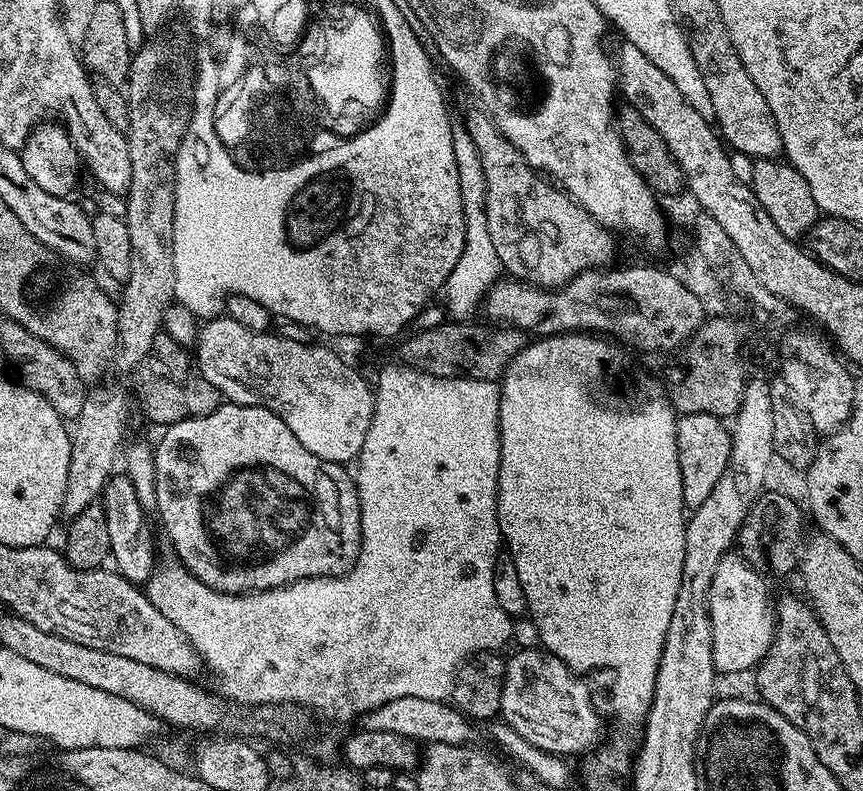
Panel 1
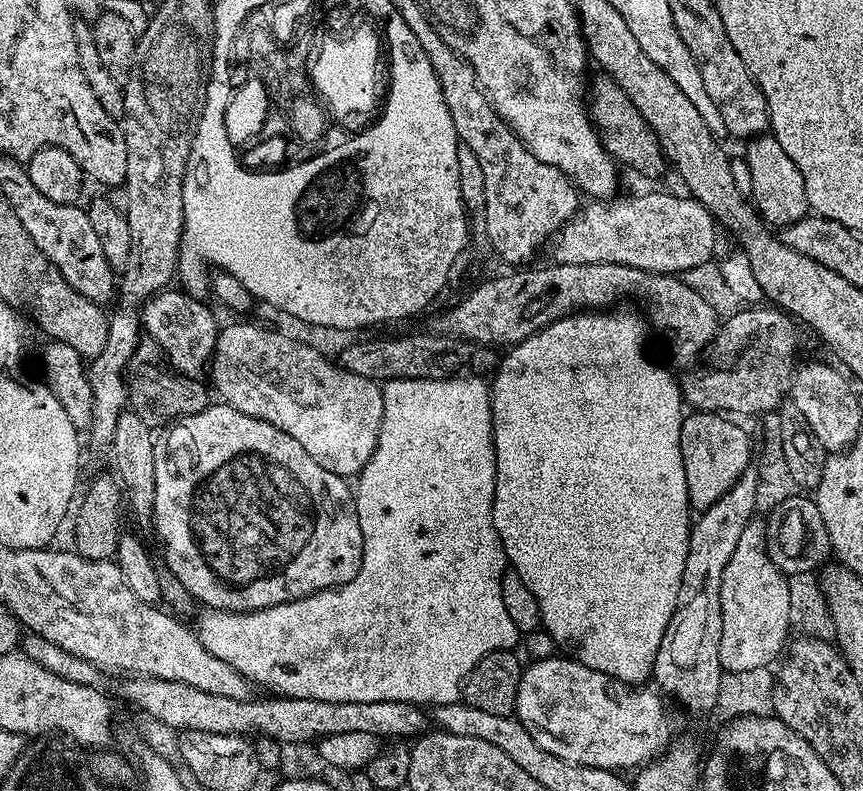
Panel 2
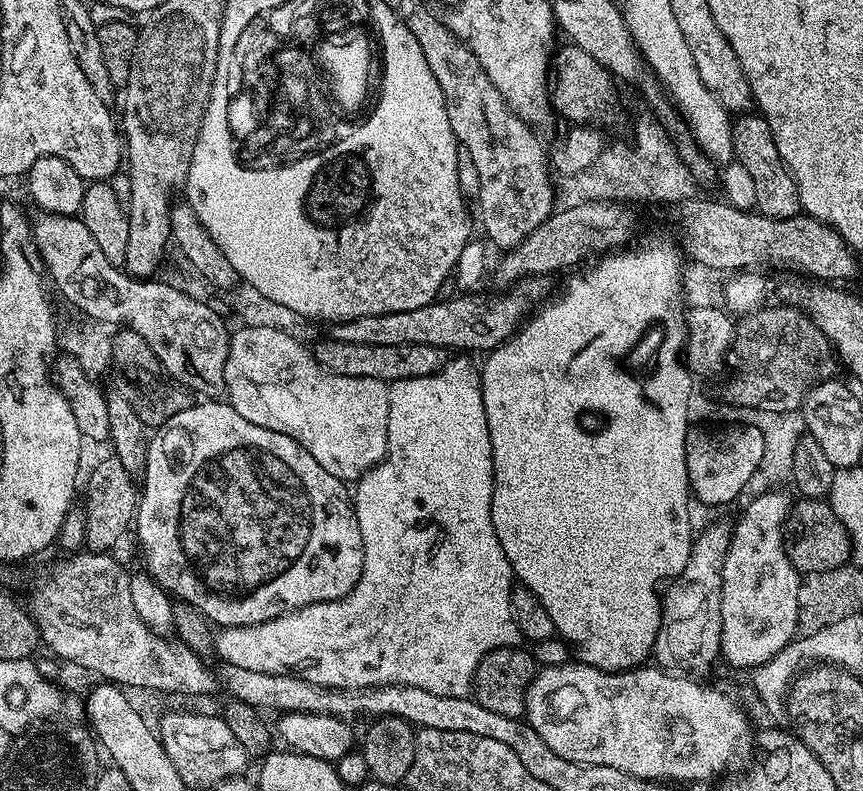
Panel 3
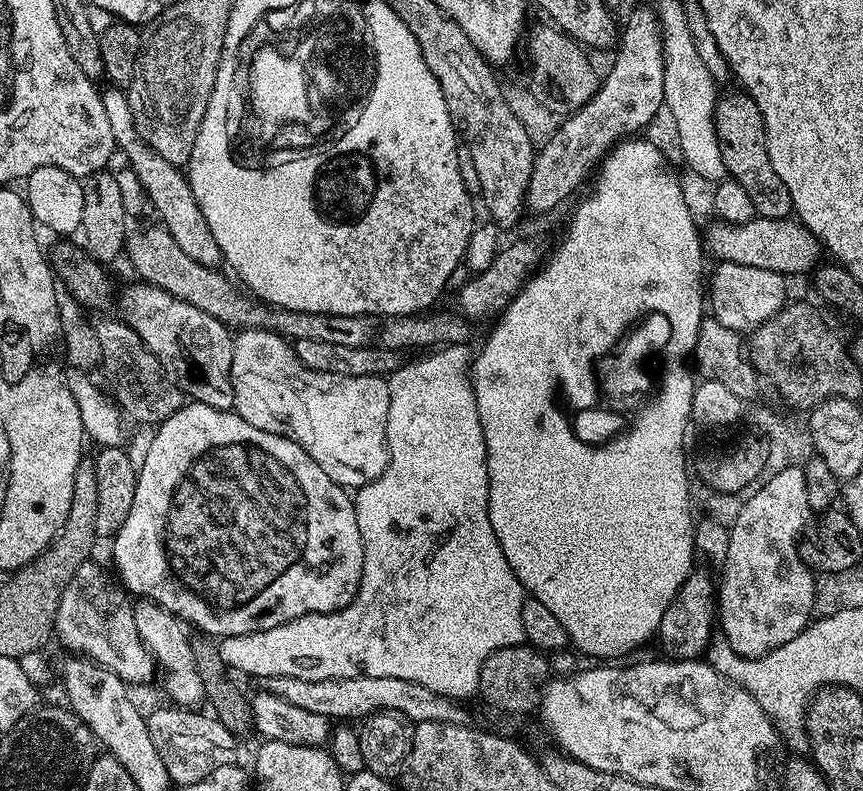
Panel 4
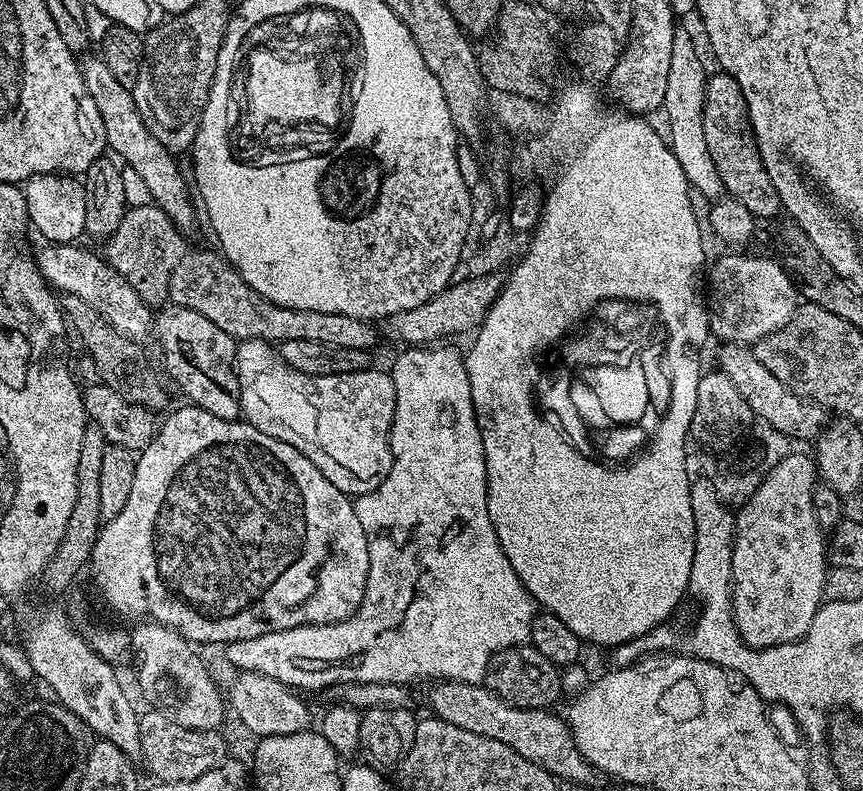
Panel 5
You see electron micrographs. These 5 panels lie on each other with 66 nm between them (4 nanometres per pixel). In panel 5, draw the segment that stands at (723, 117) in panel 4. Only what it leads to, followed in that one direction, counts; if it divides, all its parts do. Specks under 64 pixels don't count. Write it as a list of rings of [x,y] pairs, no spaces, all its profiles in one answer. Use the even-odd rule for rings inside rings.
[[[716,70],[713,76],[711,73],[704,85],[702,134],[706,134],[706,146],[710,150],[710,158],[714,158],[714,166],[718,166],[718,178],[722,178],[724,192],[742,202],[752,216],[763,218],[781,215],[778,190],[774,190],[774,182],[770,182],[770,174],[766,174],[766,166],[762,166],[741,87],[723,70]]]

